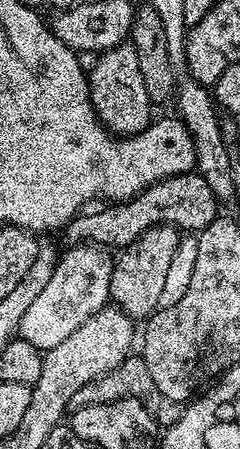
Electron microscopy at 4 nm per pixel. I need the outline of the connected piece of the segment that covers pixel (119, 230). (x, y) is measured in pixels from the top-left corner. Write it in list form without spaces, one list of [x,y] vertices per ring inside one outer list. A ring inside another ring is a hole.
[[[192,170],[180,176],[170,176],[168,180],[152,184],[146,191],[126,202],[115,202],[107,207],[111,208],[91,212],[88,216],[76,216],[69,225],[72,241],[90,242],[92,245],[106,246],[111,250],[122,250],[151,228],[156,228],[158,224],[169,224],[180,230],[188,228],[192,234],[198,234],[220,215],[221,201],[209,188],[205,178],[200,176],[198,171]]]

